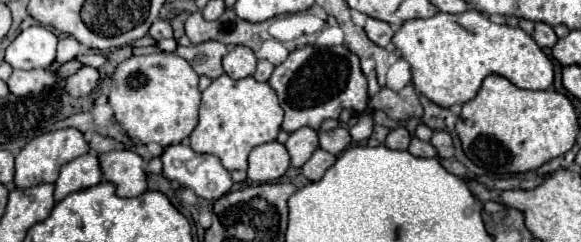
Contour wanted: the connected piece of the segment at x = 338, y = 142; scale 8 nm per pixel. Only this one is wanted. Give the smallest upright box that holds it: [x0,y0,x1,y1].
[320,126,352,156]

